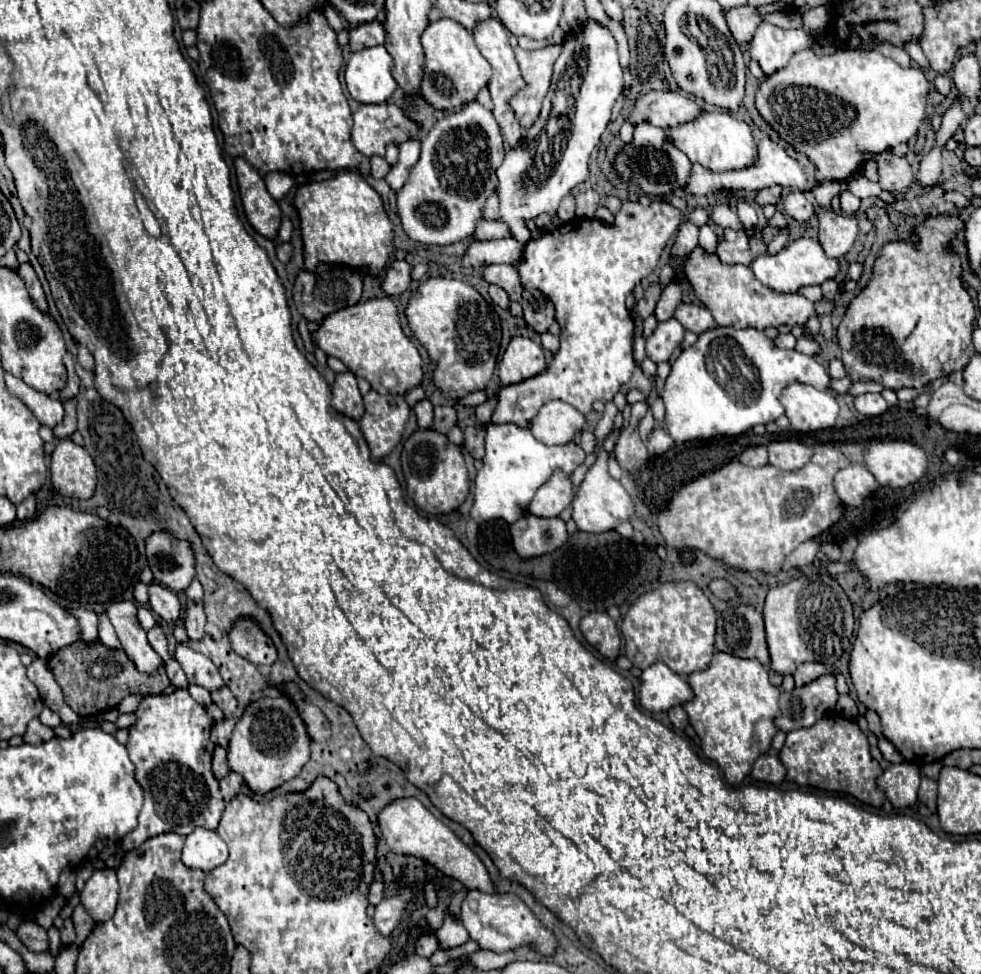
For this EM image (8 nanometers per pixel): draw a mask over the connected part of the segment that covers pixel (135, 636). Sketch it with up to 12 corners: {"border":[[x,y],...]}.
{"border":[[133,601],[107,609],[121,645],[135,667],[155,673],[163,659],[137,621]]}

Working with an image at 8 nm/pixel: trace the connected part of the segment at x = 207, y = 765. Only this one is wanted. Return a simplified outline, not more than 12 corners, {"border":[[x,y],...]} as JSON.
{"border":[[187,689],[143,697],[127,751],[143,789],[117,845],[215,831],[243,781],[211,773]]}

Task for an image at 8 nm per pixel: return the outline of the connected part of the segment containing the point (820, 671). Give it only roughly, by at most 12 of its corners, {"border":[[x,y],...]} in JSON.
{"border":[[803,663],[793,673],[795,687],[803,687],[825,675],[821,663]]}

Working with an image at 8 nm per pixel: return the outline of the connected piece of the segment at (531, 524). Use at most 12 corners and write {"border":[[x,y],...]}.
{"border":[[525,513],[511,525],[523,559],[553,553],[569,539],[563,519]]}

